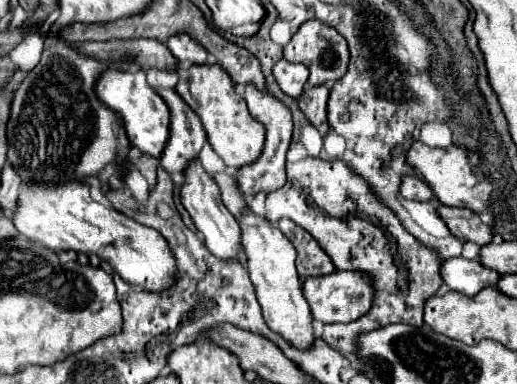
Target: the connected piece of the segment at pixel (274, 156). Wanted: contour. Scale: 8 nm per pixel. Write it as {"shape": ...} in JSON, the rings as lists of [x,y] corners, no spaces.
{"shape":[[[252,84],[246,86],[246,102],[248,102],[248,110],[250,110],[252,118],[262,122],[264,128],[266,128],[266,144],[264,144],[264,150],[258,156],[258,160],[252,162],[252,164],[240,166],[234,174],[234,178],[236,178],[236,184],[238,184],[238,188],[244,196],[256,196],[258,192],[270,194],[270,192],[280,190],[286,184],[284,162],[286,162],[286,152],[290,148],[290,140],[292,140],[292,114],[272,94],[260,92]]]}

